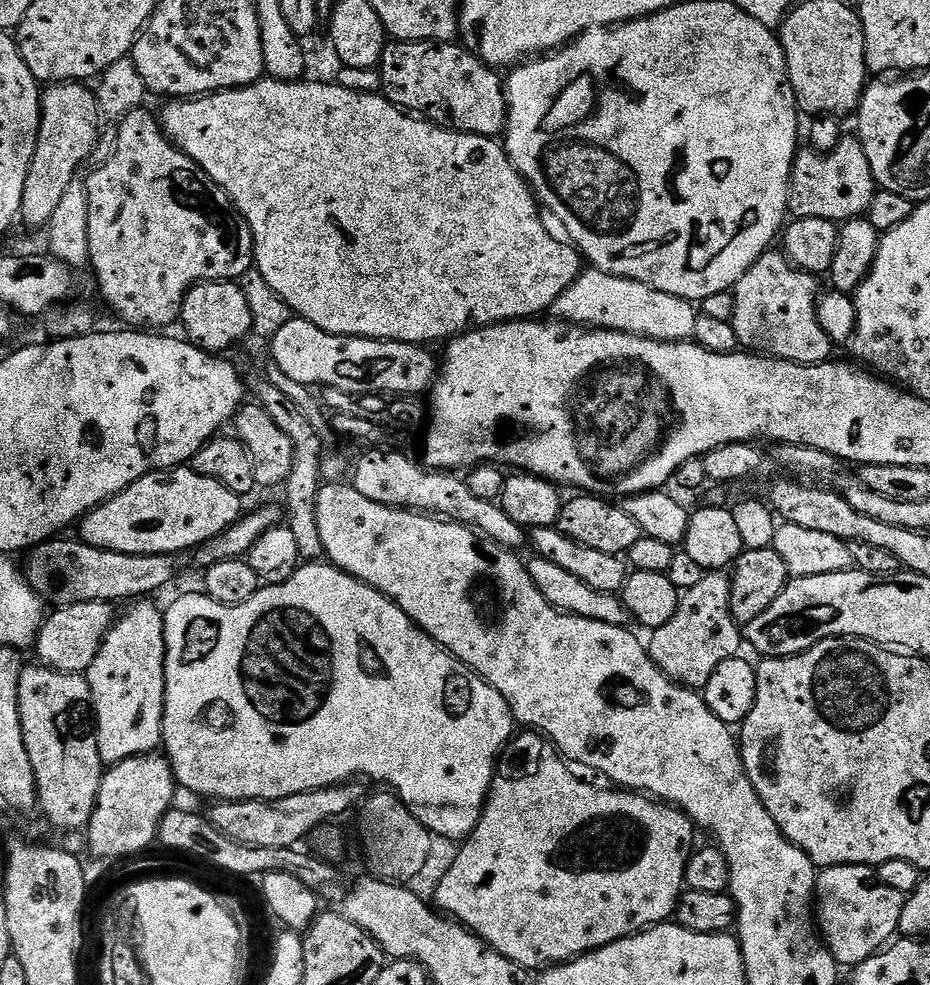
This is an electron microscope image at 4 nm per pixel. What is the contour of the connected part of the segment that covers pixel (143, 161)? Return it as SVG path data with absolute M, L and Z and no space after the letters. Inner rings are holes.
M145 110L132 112L124 120L119 121L116 128L116 149L107 157L108 160L101 168L93 170L86 176L86 187L88 189L88 201L90 202L90 214L88 215L88 233L90 234L90 254L87 263L92 264L92 272L96 275L96 284L100 287L100 296L125 320L125 325L135 326L140 330L164 330L167 324L176 324L180 318L180 311L184 305L184 299L189 290L196 284L202 284L210 280L223 280L225 282L239 281L245 276L248 269L253 267L254 253L252 250L252 231L248 228L243 216L237 212L236 207L228 195L219 188L183 150L176 147L164 133L161 121L156 120Z

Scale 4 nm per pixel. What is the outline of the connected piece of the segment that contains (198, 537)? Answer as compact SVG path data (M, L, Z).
M181 466L162 472L151 472L138 482L134 482L126 490L122 490L114 498L110 498L104 504L89 512L78 525L79 539L84 543L110 550L118 554L166 554L176 556L187 548L199 549L200 545L208 543L215 536L221 536L223 532L241 519L241 497L236 496L222 482L214 482L214 478L202 478L202 474L195 472L191 466Z

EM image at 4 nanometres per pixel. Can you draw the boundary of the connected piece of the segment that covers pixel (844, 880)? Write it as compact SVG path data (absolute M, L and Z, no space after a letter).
M843 864L823 869L816 880L816 922L837 965L855 968L883 949L899 931L905 899L898 890L881 883L871 865Z

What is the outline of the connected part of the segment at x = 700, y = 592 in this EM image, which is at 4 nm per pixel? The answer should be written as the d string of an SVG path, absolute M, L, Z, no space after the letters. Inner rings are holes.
M723 571L708 572L698 586L683 589L674 618L651 633L652 641L646 644L648 656L674 683L703 690L722 662L741 655L742 628L732 617L731 593L732 581Z

